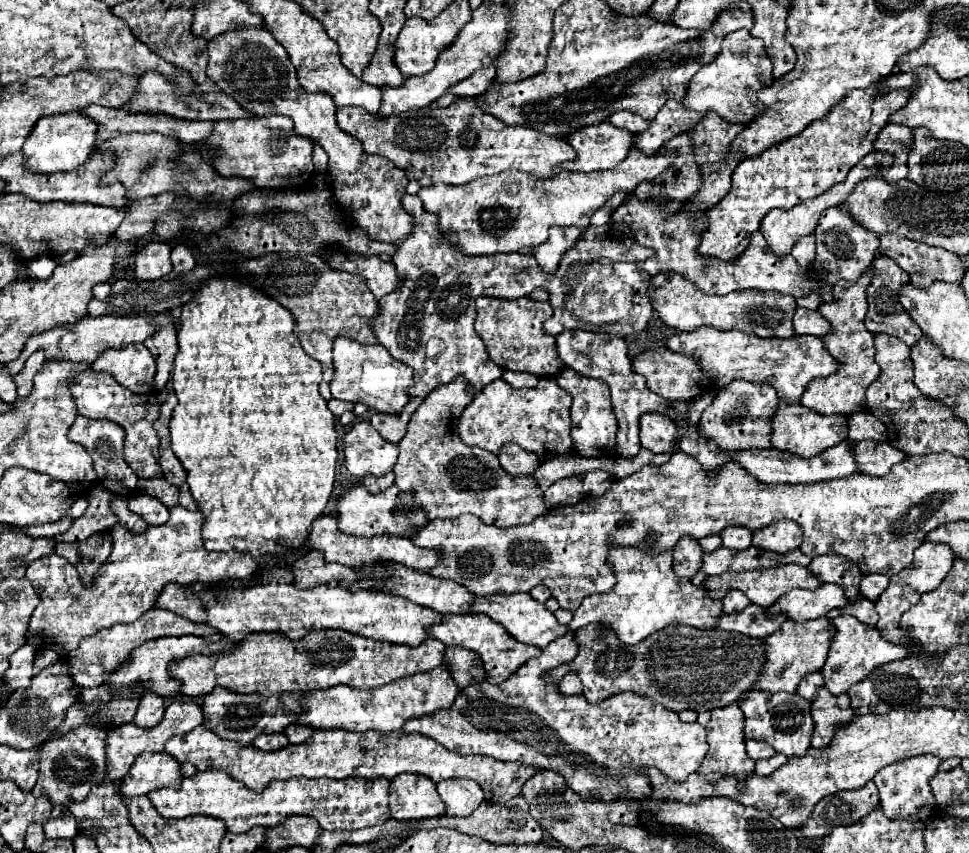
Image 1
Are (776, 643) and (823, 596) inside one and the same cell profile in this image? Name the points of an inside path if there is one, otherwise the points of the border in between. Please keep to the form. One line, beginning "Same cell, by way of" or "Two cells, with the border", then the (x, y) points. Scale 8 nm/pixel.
Two cells, with the border (788, 619), (796, 620), (797, 622), (804, 622), (805, 620), (821, 618), (821, 616), (827, 615)

